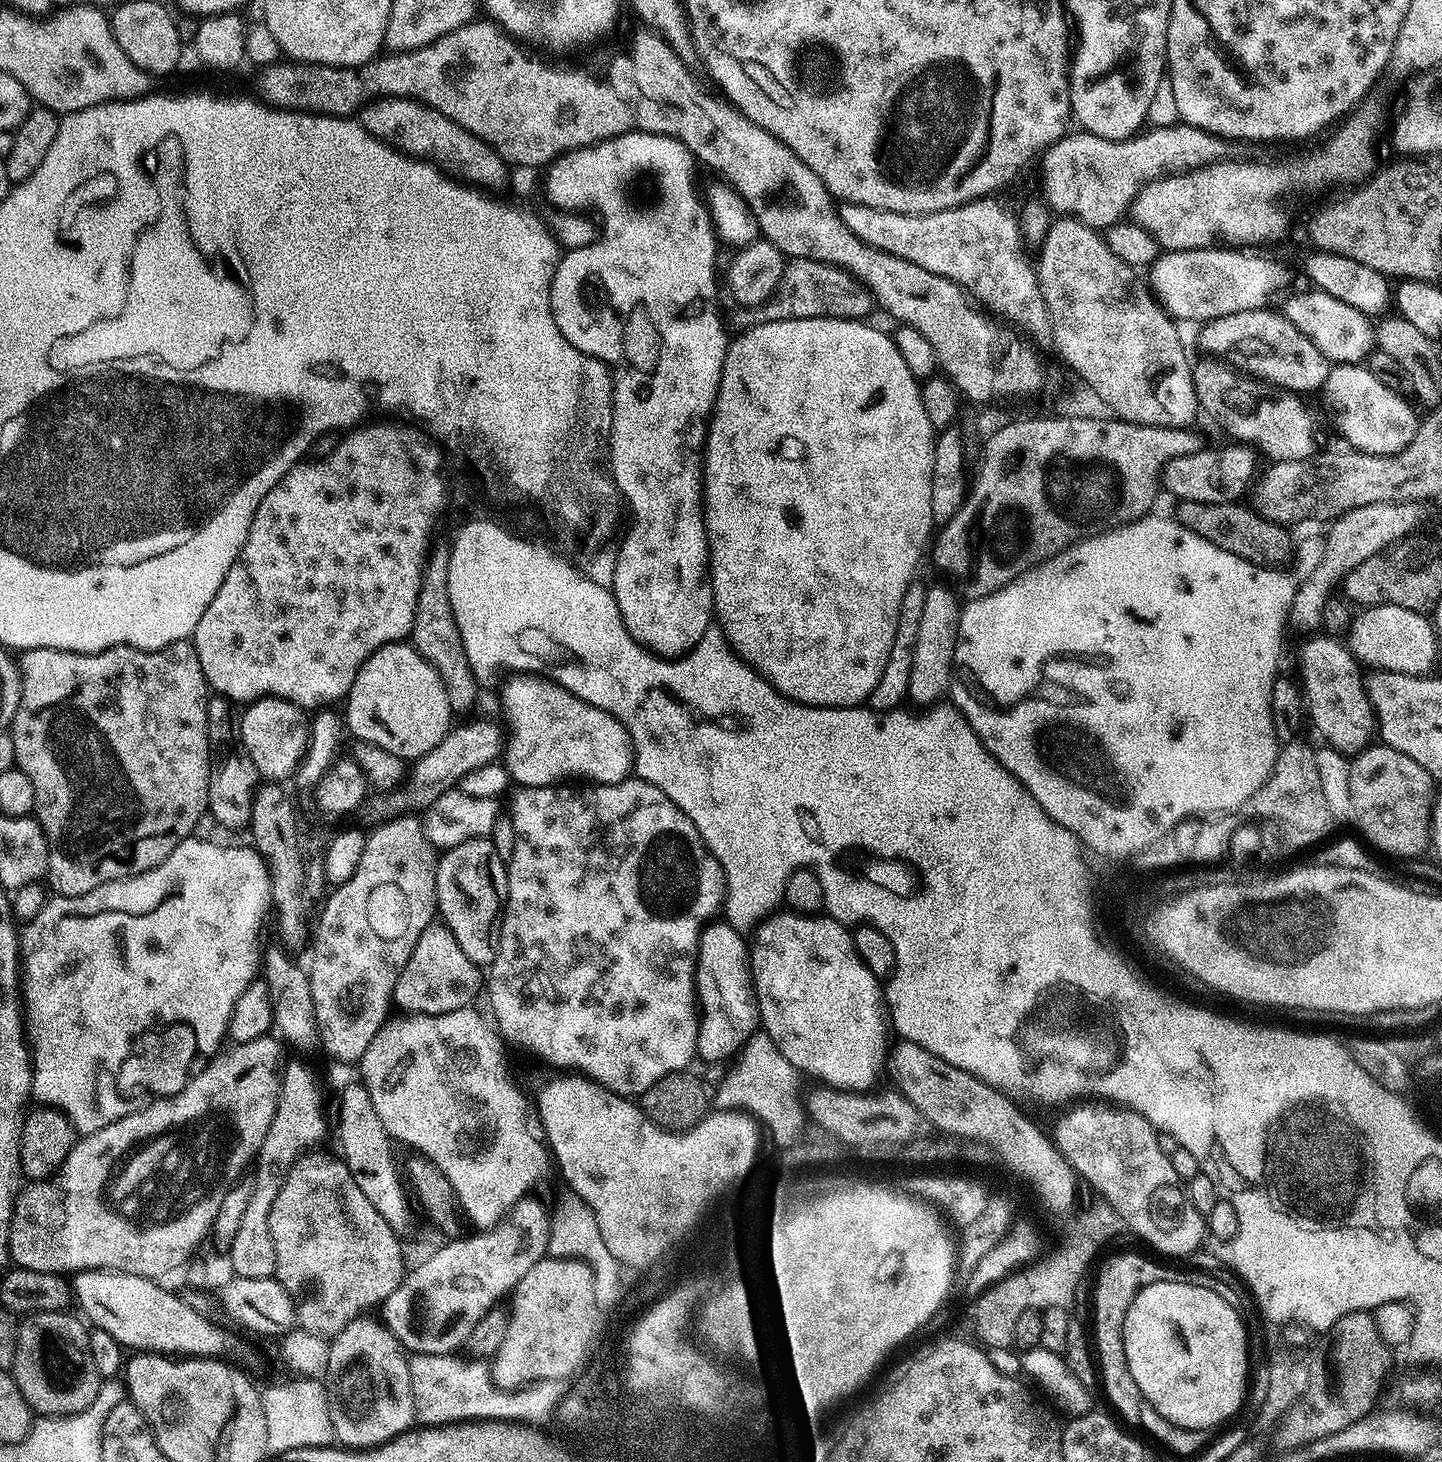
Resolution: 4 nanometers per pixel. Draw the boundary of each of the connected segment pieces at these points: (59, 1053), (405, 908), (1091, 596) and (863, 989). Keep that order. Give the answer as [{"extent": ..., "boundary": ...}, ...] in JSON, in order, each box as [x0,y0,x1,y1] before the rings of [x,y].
[{"extent":[18,839,272,1134],"boundary":[[[215,839],[183,840],[158,866],[146,870],[137,876],[127,876],[121,880],[111,880],[108,884],[98,886],[81,896],[57,896],[45,899],[42,910],[35,918],[23,925],[18,936],[18,960],[22,965],[22,1025],[28,1051],[32,1058],[32,1090],[31,1099],[37,1105],[56,1108],[72,1123],[77,1133],[87,1134],[94,1130],[102,1130],[102,1126],[110,1126],[110,1122],[118,1122],[124,1116],[124,1104],[116,1100],[116,1092],[112,1092],[112,1072],[116,1072],[116,1064],[120,1064],[120,1056],[124,1056],[124,1044],[128,1044],[128,1024],[132,1024],[132,1016],[152,1016],[152,1012],[160,1012],[160,1016],[184,1016],[184,1020],[192,1020],[196,1024],[196,1036],[200,1036],[200,1056],[211,1057],[221,1051],[228,1034],[230,1014],[234,1010],[234,1002],[242,995],[242,990],[257,979],[262,968],[262,947],[260,948],[260,931],[264,928],[264,919],[269,919],[272,906],[270,894],[270,874],[268,863],[260,857],[255,847],[227,848],[224,844],[216,844]]]},{"extent":[306,814,438,1065],"boundary":[[[405,814],[385,819],[381,823],[384,824],[381,828],[376,828],[373,832],[369,831],[367,833],[366,850],[362,850],[362,858],[358,862],[354,874],[346,882],[337,884],[331,889],[332,893],[329,894],[328,901],[325,902],[324,909],[320,912],[320,917],[317,920],[315,917],[314,920],[314,931],[310,936],[312,961],[306,964],[306,971],[308,973],[308,981],[310,982],[310,994],[314,998],[314,1018],[320,1031],[320,1047],[325,1053],[328,1051],[334,1059],[341,1060],[344,1064],[355,1065],[360,1061],[366,1054],[370,1042],[378,1034],[380,1027],[386,1023],[386,1017],[389,1015],[389,1013],[387,1014],[388,1004],[390,1008],[390,1005],[393,1003],[392,992],[396,988],[398,978],[402,974],[402,970],[406,966],[406,962],[410,958],[410,954],[414,950],[422,930],[426,930],[426,926],[433,923],[434,917],[438,912],[436,907],[436,861],[438,859],[438,852],[437,849],[429,844],[424,833],[423,823],[417,817],[415,820],[412,816],[415,815]]]},{"extent":[951,514,1297,861],"boundary":[[[1149,514],[1129,524],[1090,534],[1085,540],[1080,540],[1069,548],[1063,548],[1061,552],[1054,554],[1050,559],[1027,568],[1021,576],[1011,580],[1005,588],[999,588],[997,592],[991,592],[989,596],[977,596],[969,599],[969,604],[967,601],[963,605],[958,626],[955,667],[958,669],[958,680],[961,680],[961,684],[957,683],[951,689],[951,703],[955,704],[960,713],[968,719],[970,726],[978,734],[978,738],[998,758],[998,762],[1003,768],[1017,776],[1024,788],[1030,790],[1030,794],[1042,806],[1042,810],[1046,810],[1046,814],[1050,814],[1050,818],[1054,818],[1054,822],[1066,826],[1066,830],[1074,833],[1089,853],[1097,852],[1098,855],[1104,856],[1109,861],[1121,854],[1127,854],[1132,847],[1140,845],[1143,840],[1149,840],[1155,832],[1162,831],[1162,826],[1167,826],[1182,810],[1191,810],[1191,808],[1221,808],[1224,810],[1232,802],[1242,802],[1242,794],[1252,794],[1255,789],[1266,782],[1268,773],[1272,771],[1276,761],[1278,751],[1276,731],[1270,714],[1270,690],[1272,683],[1278,678],[1276,659],[1279,658],[1280,647],[1284,644],[1288,611],[1290,602],[1294,602],[1297,577],[1294,578],[1290,573],[1283,572],[1285,569],[1280,566],[1261,566],[1246,558],[1238,558],[1238,554],[1230,554],[1230,550],[1222,550],[1218,546],[1214,546],[1214,542],[1206,542],[1206,538],[1194,534],[1194,530],[1182,526],[1179,520],[1175,518],[1167,520],[1164,516],[1156,515]]]},{"extent":[750,910,890,1092],"boundary":[[[787,910],[777,911],[768,917],[767,920],[760,921],[754,929],[756,941],[750,944],[750,971],[752,974],[752,987],[756,998],[756,1007],[758,1009],[758,1020],[762,1025],[763,1031],[768,1033],[769,1038],[778,1046],[778,1050],[785,1056],[796,1071],[805,1077],[813,1076],[820,1080],[821,1085],[838,1088],[845,1092],[866,1092],[873,1087],[872,1084],[880,1076],[880,1071],[886,1068],[886,1061],[890,1056],[890,1043],[888,1044],[888,1032],[890,1036],[890,1020],[886,1015],[886,992],[882,987],[881,981],[870,970],[866,970],[866,962],[854,950],[852,941],[852,932],[845,925],[839,924],[835,918],[821,914],[818,916],[801,916],[799,912],[790,912]]]}]

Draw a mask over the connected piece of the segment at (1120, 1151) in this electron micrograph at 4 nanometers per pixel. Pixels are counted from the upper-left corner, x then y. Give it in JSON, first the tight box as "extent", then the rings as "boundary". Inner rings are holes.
{"extent":[1054,1106,1206,1256],"boundary":[[[1076,1106],[1064,1114],[1054,1131],[1057,1148],[1070,1161],[1077,1175],[1082,1177],[1083,1183],[1085,1180],[1090,1187],[1100,1191],[1099,1199],[1109,1203],[1116,1211],[1121,1225],[1124,1223],[1134,1235],[1141,1236],[1164,1256],[1188,1256],[1203,1246],[1204,1236],[1206,1240],[1205,1217],[1194,1210],[1188,1200],[1185,1185],[1172,1165],[1172,1157],[1164,1154],[1158,1146],[1157,1129],[1147,1118],[1123,1106]]]}

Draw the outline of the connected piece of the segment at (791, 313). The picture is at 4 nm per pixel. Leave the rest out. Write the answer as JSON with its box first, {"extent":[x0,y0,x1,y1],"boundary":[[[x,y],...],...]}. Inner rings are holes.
{"extent":[759,258,874,321],"boundary":[[[798,258],[797,260],[789,259],[787,261],[782,279],[778,285],[778,289],[774,296],[768,299],[767,302],[759,309],[760,317],[763,321],[782,321],[782,320],[797,320],[798,318],[838,318],[839,320],[858,320],[867,317],[867,312],[874,308],[874,297],[859,280],[854,279],[851,274],[844,271],[842,268],[835,268],[833,264],[827,264],[826,262],[814,262],[810,258]]]}

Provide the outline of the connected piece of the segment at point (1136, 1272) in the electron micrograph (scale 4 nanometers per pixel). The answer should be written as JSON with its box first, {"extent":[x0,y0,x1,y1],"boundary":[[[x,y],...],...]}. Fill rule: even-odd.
{"extent":[1092,1252,1165,1426],"boundary":[[[1120,1252],[1117,1256],[1110,1257],[1096,1276],[1096,1293],[1092,1296],[1092,1320],[1096,1323],[1094,1356],[1098,1361],[1098,1380],[1102,1388],[1104,1384],[1104,1392],[1108,1395],[1109,1402],[1116,1407],[1115,1415],[1121,1421],[1129,1420],[1133,1426],[1140,1422],[1142,1397],[1138,1382],[1134,1382],[1134,1374],[1130,1374],[1124,1349],[1124,1316],[1143,1288],[1165,1279],[1165,1276],[1162,1265],[1155,1264],[1150,1257],[1139,1256],[1136,1252]]]}

